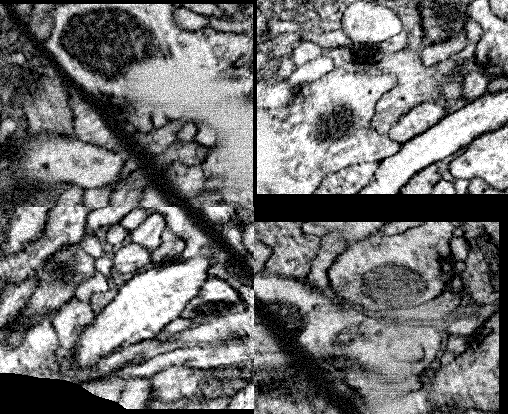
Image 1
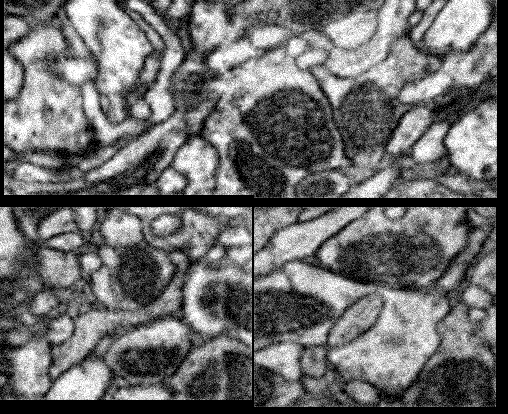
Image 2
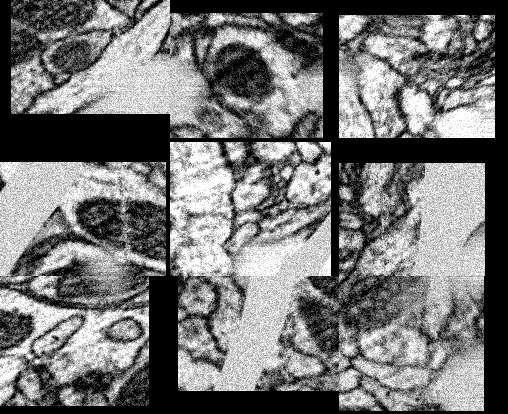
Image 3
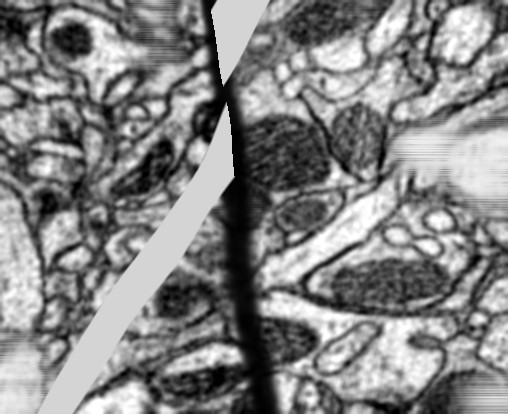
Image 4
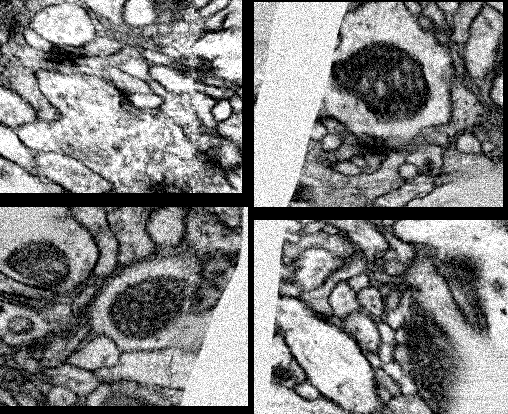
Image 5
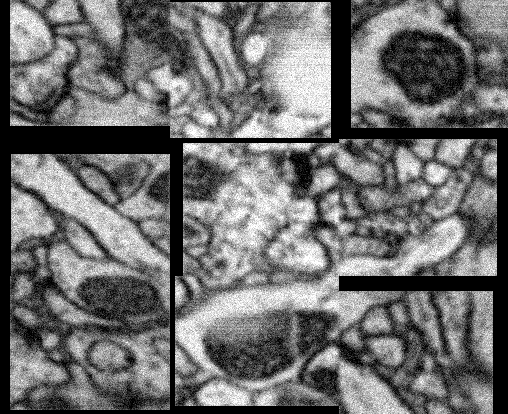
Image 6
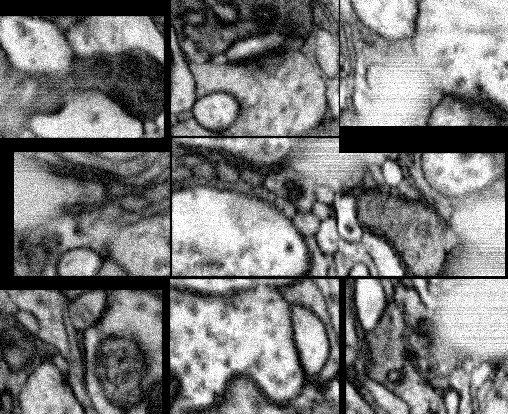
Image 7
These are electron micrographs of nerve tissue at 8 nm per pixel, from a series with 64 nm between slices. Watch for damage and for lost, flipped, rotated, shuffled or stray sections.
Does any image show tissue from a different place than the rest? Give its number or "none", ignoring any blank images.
7

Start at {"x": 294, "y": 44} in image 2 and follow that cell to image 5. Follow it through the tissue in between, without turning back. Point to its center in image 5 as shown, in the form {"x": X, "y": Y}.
{"x": 136, "y": 68}

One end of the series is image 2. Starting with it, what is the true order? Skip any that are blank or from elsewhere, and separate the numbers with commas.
2, 4, 3, 6, 1, 5

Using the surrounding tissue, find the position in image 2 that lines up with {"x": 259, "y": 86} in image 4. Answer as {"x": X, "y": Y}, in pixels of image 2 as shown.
{"x": 267, "y": 66}

